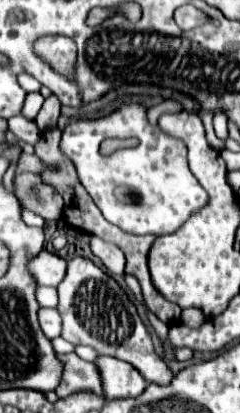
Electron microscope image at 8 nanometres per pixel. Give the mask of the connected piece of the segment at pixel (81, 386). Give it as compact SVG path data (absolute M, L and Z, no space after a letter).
M75 353L69 355L59 355L59 359L65 363L65 375L61 381L61 387L57 387L57 395L69 397L73 393L95 393L99 397L105 395L103 383L101 383L101 373L95 363L83 361Z

